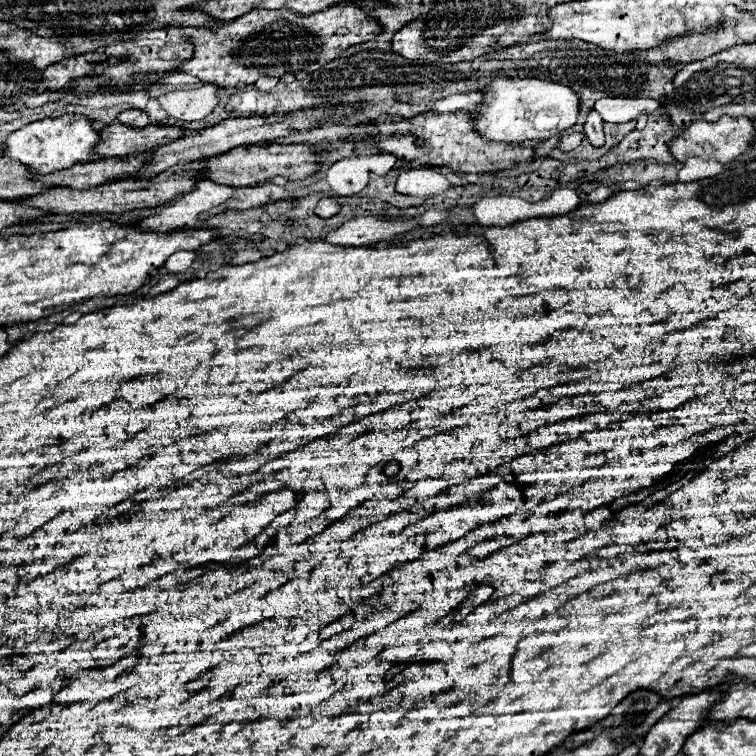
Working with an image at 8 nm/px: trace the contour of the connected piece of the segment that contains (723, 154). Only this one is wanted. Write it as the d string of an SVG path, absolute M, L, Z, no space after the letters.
M723 116L717 122L695 122L689 124L673 142L671 142L671 154L675 160L683 162L687 156L701 156L709 158L707 150L713 150L713 158L717 158L721 164L729 164L741 154L745 154L755 144L755 124L749 118L731 118Z

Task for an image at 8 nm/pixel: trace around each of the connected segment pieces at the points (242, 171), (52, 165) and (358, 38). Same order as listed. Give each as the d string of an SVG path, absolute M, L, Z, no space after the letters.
M303 144L239 146L239 148L233 148L231 152L227 152L227 154L213 156L205 162L211 164L211 166L203 172L203 176L213 180L213 182L227 184L227 186L253 186L257 182L271 180L273 176L283 176L287 180L301 180L301 178L307 178L313 172L317 172L317 156L313 154L313 150L309 146L303 146Z
M63 114L57 118L43 118L13 132L5 142L5 156L19 160L37 172L55 172L71 168L77 162L91 162L95 158L95 146L101 142L101 134L81 114Z
M333 4L315 14L295 14L289 10L261 10L255 8L237 20L213 28L195 28L189 36L195 46L195 56L179 66L181 72L197 76L201 82L219 88L235 88L239 84L255 84L261 76L277 76L291 72L315 72L323 64L337 58L337 54L351 44L371 40L381 32L377 20L365 14L357 4Z

